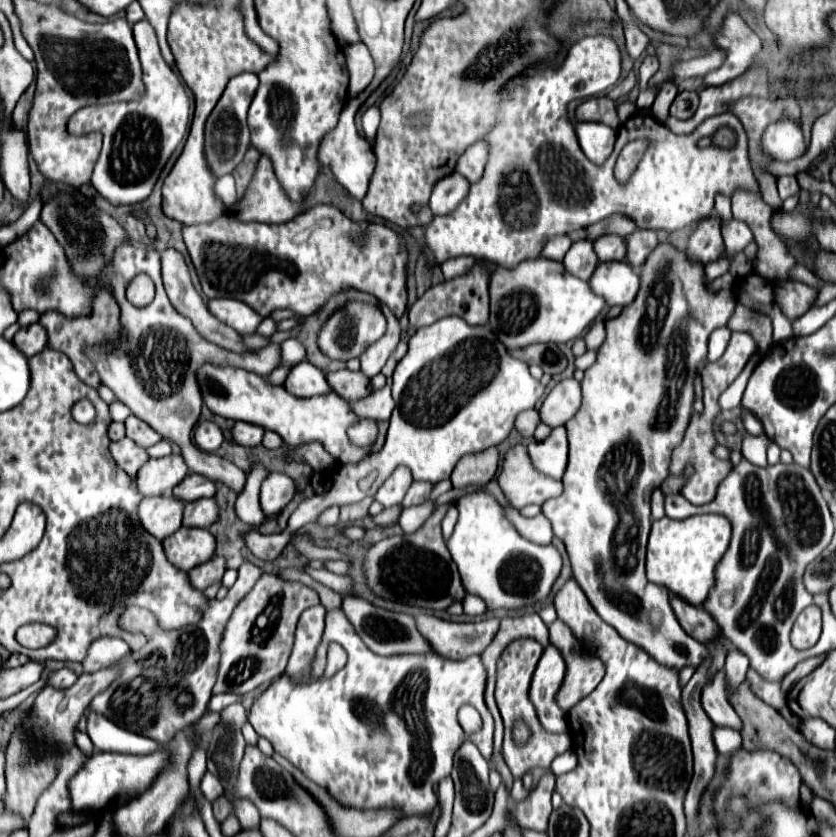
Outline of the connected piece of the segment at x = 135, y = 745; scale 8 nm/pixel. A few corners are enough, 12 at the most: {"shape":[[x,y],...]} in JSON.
{"shape":[[89,713],[87,733],[95,751],[149,755],[149,737],[119,729]]}

